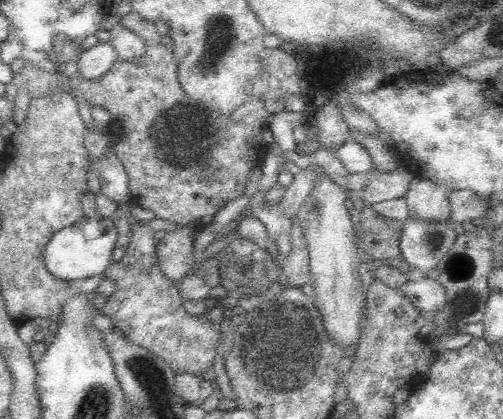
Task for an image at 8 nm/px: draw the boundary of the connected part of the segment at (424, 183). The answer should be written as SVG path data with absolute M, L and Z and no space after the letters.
M415 176L404 196L410 218L448 220L451 216L448 194L442 184Z

